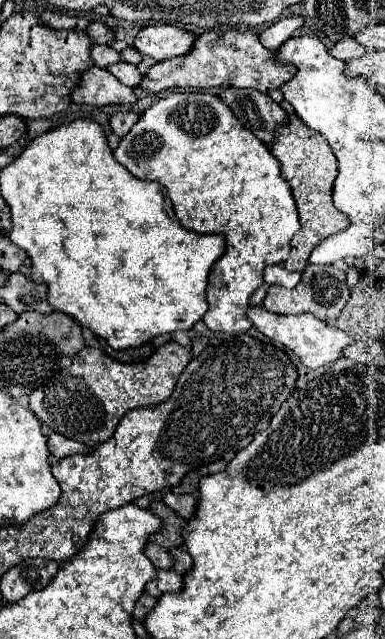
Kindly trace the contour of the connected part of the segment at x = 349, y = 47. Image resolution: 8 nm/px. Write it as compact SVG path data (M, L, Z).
M343 39L341 43L337 43L331 51L329 51L335 59L339 59L339 61L351 61L351 59L355 59L355 57L361 57L361 55L365 55L367 53L367 49L363 47L363 45L359 45L355 39Z

